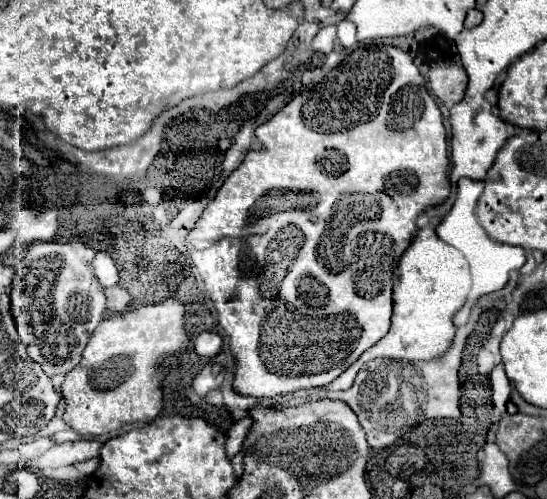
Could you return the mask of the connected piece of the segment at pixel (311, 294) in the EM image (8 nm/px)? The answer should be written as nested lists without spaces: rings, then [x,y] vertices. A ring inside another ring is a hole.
[[[366,46],[348,56],[348,62],[340,64],[314,88],[292,98],[278,114],[274,114],[266,124],[256,128],[258,140],[262,140],[262,150],[250,150],[244,162],[226,178],[216,198],[210,200],[194,230],[186,236],[186,256],[190,258],[192,272],[198,270],[202,282],[214,302],[220,318],[220,326],[230,336],[230,350],[234,354],[234,392],[240,396],[254,398],[274,398],[284,396],[304,388],[324,388],[336,376],[340,376],[350,364],[354,364],[362,352],[372,348],[382,336],[386,336],[392,318],[392,272],[398,268],[398,260],[416,236],[416,218],[426,208],[436,208],[450,196],[450,160],[446,130],[442,124],[442,112],[426,90],[426,82],[414,66],[412,58],[394,46]],[[334,122],[356,122],[356,128],[342,132],[318,132],[312,128],[326,128],[322,124]]]

